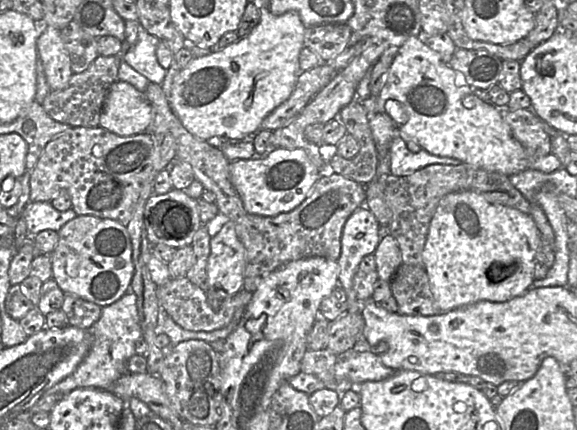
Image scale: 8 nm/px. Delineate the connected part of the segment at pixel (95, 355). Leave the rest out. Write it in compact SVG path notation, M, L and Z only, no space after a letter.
M127 291L117 301L102 307L98 320L88 330L91 346L81 363L70 375L50 387L44 395L65 395L80 387L107 389L122 375L130 373L127 371L127 362L136 354L135 342L143 338L136 295Z

